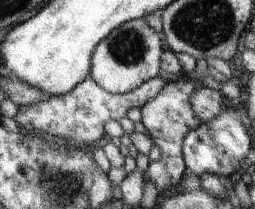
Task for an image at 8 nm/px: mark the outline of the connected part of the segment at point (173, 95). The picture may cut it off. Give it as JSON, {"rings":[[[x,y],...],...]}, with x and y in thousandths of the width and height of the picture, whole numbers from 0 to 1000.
{"rings":[[[710,373],[678,392],[655,388],[647,421],[553,517],[553,574],[584,632],[584,660],[631,718],[631,761],[580,789],[576,813],[557,833],[561,861],[600,871],[627,914],[690,900],[702,880],[725,823],[722,746],[710,722],[718,665],[733,651],[733,632],[773,622],[788,603],[792,579],[749,517],[749,450],[765,440],[765,421],[796,421],[796,411],[765,383],[710,383]]]}

